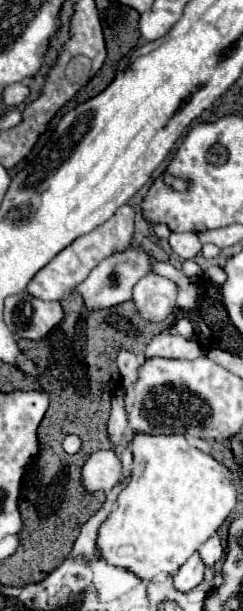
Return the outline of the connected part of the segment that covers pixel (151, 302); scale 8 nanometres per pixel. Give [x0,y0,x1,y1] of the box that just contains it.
[133,274,177,322]

